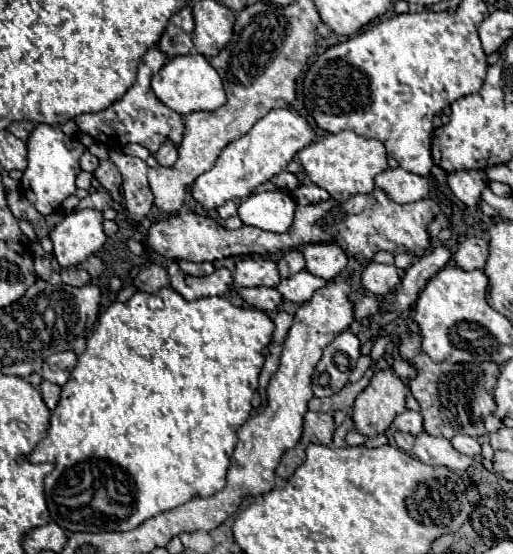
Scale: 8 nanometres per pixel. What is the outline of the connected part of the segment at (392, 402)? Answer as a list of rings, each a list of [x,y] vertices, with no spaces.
[[[379,371],[371,377],[367,389],[363,389],[353,405],[353,421],[361,435],[375,437],[385,433],[393,419],[405,411],[407,387],[393,375],[393,371]]]

